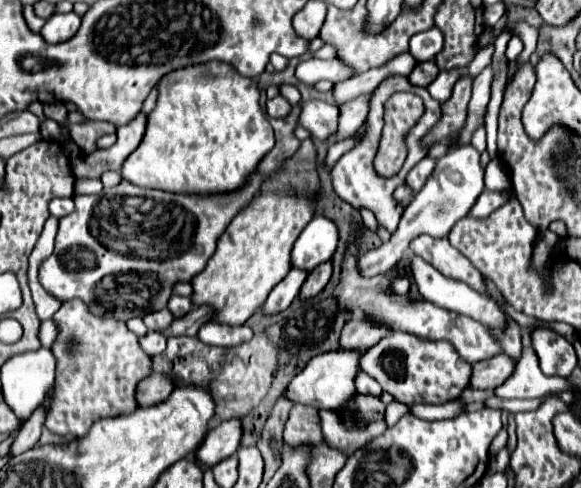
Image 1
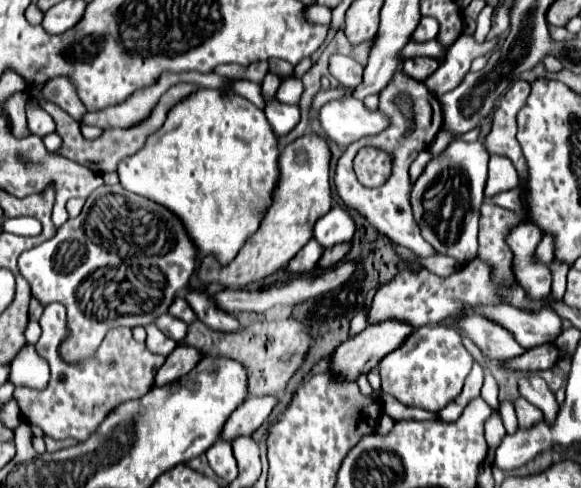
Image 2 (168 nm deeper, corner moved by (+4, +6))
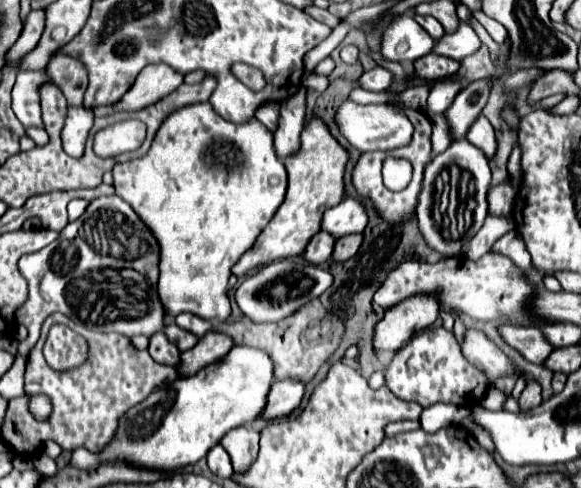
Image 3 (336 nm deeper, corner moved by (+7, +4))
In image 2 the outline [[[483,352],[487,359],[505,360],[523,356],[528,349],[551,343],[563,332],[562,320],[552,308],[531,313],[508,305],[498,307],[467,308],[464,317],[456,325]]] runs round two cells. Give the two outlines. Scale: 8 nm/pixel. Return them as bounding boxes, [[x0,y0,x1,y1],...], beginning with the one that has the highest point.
[[464,305,563,349],[456,315,527,360]]

